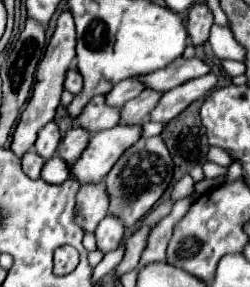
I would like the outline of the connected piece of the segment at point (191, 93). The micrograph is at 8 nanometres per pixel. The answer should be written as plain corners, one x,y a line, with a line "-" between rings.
204,74
200,78
194,78
194,80
188,80
188,82
180,84
178,88
172,88
170,92
164,92
162,98
158,100
156,108
150,112
150,120
162,122
162,124
170,122
184,108
188,108
194,100
210,94
214,86
216,86
216,76

